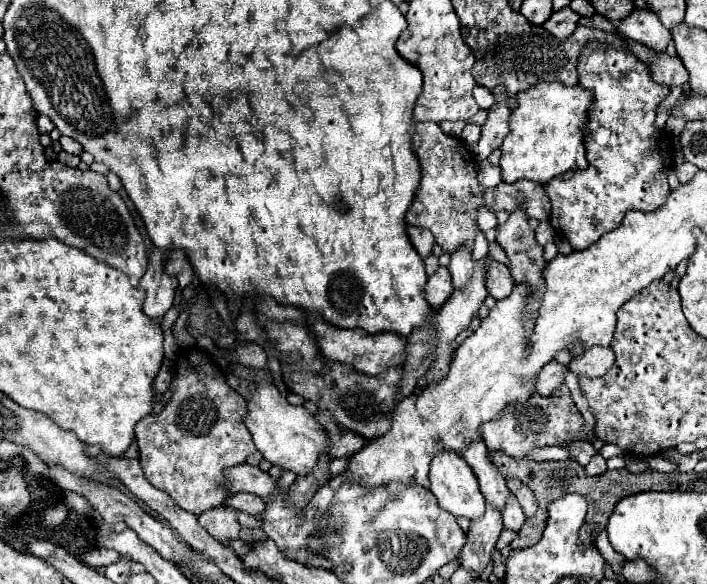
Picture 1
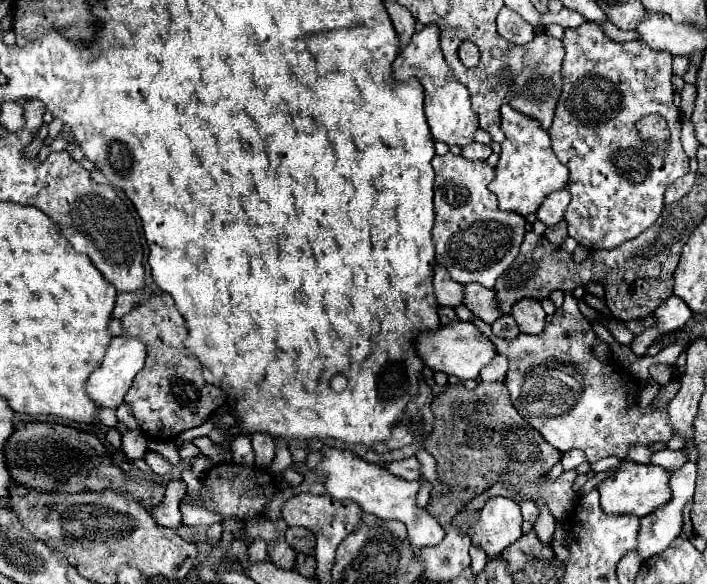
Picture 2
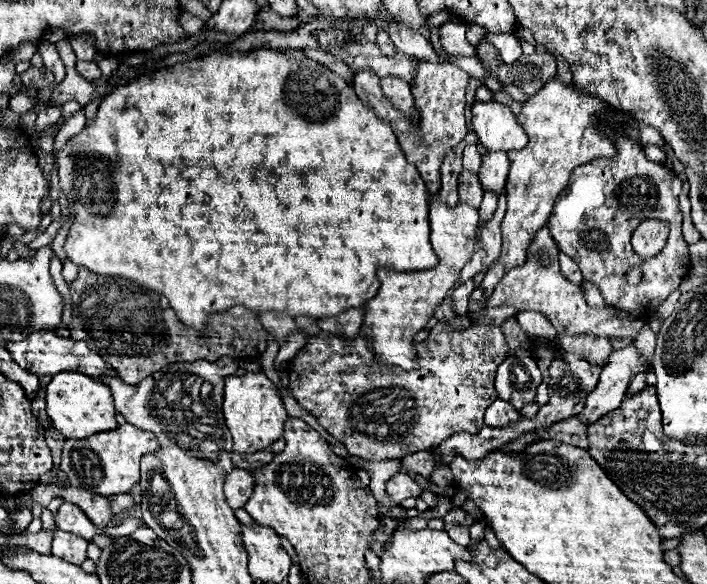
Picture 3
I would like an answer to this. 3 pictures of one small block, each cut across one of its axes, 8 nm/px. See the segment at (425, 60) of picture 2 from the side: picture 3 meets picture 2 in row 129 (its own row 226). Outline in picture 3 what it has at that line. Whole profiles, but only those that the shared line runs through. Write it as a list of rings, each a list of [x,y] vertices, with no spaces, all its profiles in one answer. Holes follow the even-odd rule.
[[[430,194],[430,242],[438,256],[438,266],[418,272],[394,272],[388,268],[378,270],[382,286],[376,298],[366,304],[362,332],[372,338],[374,354],[380,364],[400,366],[404,370],[420,368],[414,362],[414,336],[432,318],[436,306],[446,298],[446,292],[456,284],[456,280],[460,278],[460,270],[470,260],[476,242],[478,218],[478,208],[472,208],[466,202],[446,206],[436,200],[436,194]]]

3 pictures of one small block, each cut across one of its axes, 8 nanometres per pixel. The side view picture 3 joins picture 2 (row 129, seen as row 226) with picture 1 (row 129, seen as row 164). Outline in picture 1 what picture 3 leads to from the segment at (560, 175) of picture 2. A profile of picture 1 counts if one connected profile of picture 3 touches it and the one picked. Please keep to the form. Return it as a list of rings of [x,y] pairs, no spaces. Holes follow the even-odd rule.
[[[542,82],[516,96],[516,108],[510,114],[510,134],[504,138],[500,150],[502,180],[512,184],[520,178],[546,184],[556,174],[568,170],[584,170],[586,150],[582,144],[582,124],[590,106],[590,92],[572,86],[566,88],[556,82]]]

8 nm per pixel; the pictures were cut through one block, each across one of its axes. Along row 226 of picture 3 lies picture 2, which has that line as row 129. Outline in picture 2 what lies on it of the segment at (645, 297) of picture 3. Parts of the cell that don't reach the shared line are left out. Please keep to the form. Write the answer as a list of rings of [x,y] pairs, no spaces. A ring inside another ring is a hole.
[[[584,22],[578,28],[566,28],[562,44],[566,50],[562,62],[564,86],[548,134],[552,138],[552,150],[556,152],[558,160],[562,160],[562,164],[566,164],[570,170],[568,190],[572,200],[566,208],[564,220],[568,222],[568,234],[580,246],[586,246],[588,250],[610,250],[650,228],[664,208],[662,198],[666,186],[688,172],[688,156],[680,144],[680,110],[672,102],[675,94],[670,82],[672,54],[664,50],[652,50],[640,40],[608,40],[596,22]],[[652,112],[660,112],[668,120],[672,132],[670,148],[664,152],[646,148],[636,130],[636,122]]]

